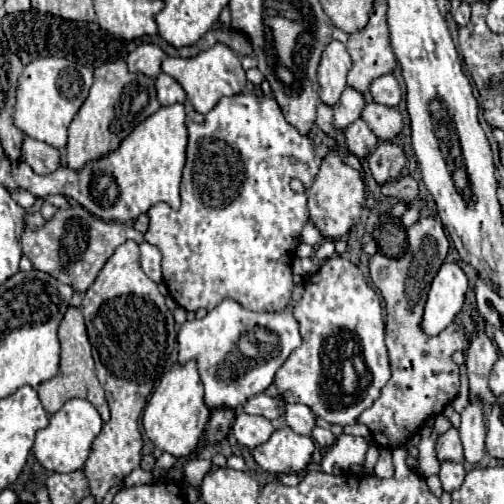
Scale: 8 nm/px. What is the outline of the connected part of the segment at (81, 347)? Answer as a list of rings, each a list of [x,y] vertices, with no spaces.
[[[70,307],[60,323],[58,329],[58,337],[60,337],[60,347],[62,347],[62,357],[60,357],[60,373],[56,377],[52,377],[50,381],[44,381],[38,387],[38,395],[40,401],[44,405],[44,409],[54,415],[56,411],[60,411],[60,407],[70,399],[70,397],[80,397],[80,399],[88,399],[96,411],[100,413],[103,422],[110,419],[110,409],[106,399],[104,399],[104,389],[100,387],[96,373],[94,373],[94,359],[92,359],[92,347],[86,335],[86,326],[82,313],[76,307]]]

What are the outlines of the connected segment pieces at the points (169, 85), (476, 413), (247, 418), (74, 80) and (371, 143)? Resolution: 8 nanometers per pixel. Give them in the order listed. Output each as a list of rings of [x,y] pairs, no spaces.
[[[164,73],[156,77],[156,93],[158,93],[160,105],[174,105],[174,103],[186,101],[184,89],[170,75],[164,75]]]
[[[468,403],[462,411],[462,425],[458,429],[460,441],[464,447],[464,457],[468,463],[476,465],[484,457],[484,437],[486,437],[486,421],[484,421],[484,405],[482,403]]]
[[[238,413],[236,421],[232,425],[232,435],[238,439],[240,445],[254,449],[270,439],[274,433],[272,423],[266,417],[258,415],[248,415],[248,413]]]
[[[44,57],[28,63],[18,79],[14,125],[28,137],[44,141],[56,149],[66,147],[68,125],[82,107],[92,87],[92,69],[72,63],[68,59]]]
[[[362,119],[354,121],[346,129],[344,135],[346,135],[346,149],[352,155],[356,155],[358,159],[368,157],[376,149],[376,145],[378,145],[378,139],[372,135],[372,131],[368,129],[368,125]]]

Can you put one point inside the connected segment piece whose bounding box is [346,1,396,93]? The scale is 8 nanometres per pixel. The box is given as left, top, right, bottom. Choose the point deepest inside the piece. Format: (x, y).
(372, 56)

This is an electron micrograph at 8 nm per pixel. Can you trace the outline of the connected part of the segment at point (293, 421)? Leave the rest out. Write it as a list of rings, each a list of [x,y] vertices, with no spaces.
[[[288,403],[286,405],[286,425],[302,435],[310,435],[314,429],[314,413],[300,403]]]

